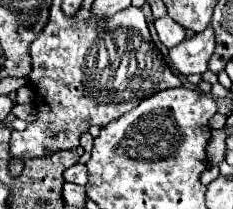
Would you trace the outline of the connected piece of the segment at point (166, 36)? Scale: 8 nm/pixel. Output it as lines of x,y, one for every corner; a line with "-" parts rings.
163,16
163,18
155,20
155,30
157,30
159,40
161,40
167,48
177,46
177,44
185,38
185,28
179,26
179,24
177,24
173,18
169,18
169,16

